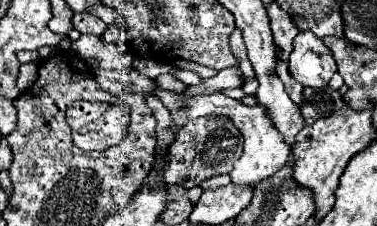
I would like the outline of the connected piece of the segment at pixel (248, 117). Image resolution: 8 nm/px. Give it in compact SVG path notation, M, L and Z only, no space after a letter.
M214 93L208 97L196 97L196 101L192 101L192 105L188 105L188 119L212 115L212 113L226 115L244 137L244 151L242 151L240 159L234 163L234 169L230 173L232 183L256 185L256 181L272 177L272 173L276 173L284 165L284 161L288 161L290 147L286 147L284 137L280 137L280 129L272 123L270 115L266 113L266 107L262 107L260 103L242 105L238 99L232 99L222 93Z

